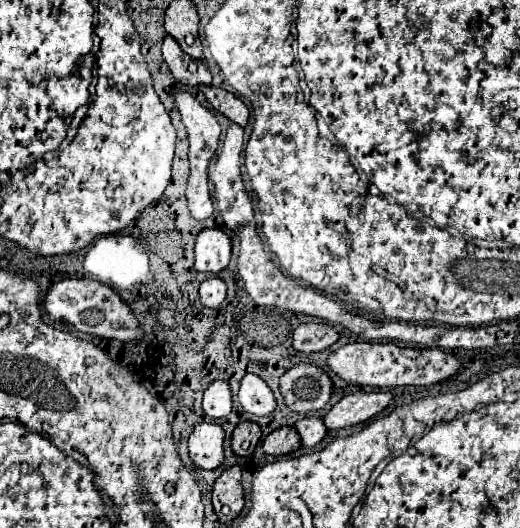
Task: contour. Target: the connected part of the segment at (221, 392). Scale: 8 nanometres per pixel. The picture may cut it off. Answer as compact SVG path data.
M212 381L208 385L208 389L204 391L204 399L202 399L202 409L210 419L222 419L230 413L232 409L232 395L230 395L230 387L226 381Z

